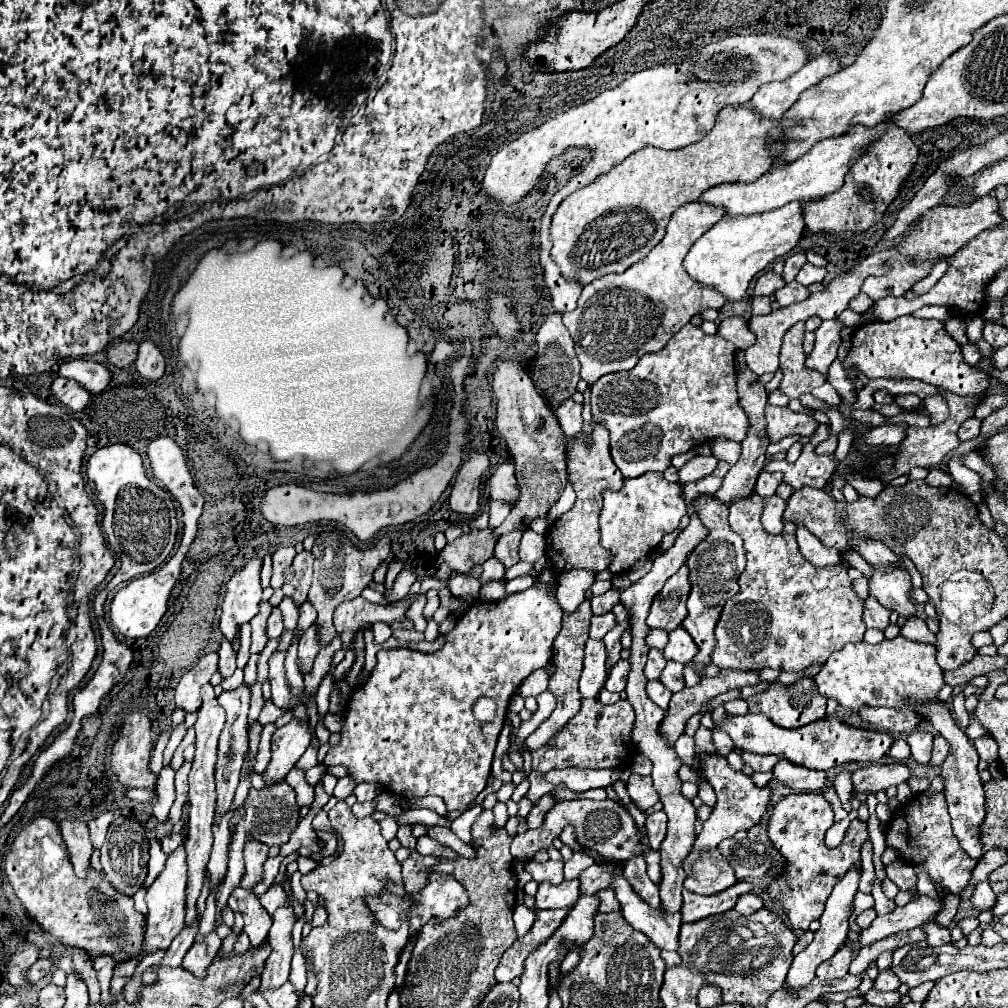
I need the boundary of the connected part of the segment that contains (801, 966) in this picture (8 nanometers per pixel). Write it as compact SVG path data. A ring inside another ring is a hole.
M850 869L842 881L836 883L836 889L830 893L828 901L826 901L826 909L820 917L820 929L814 933L814 941L794 957L792 965L790 965L790 971L784 979L784 989L796 997L800 989L804 989L814 977L816 977L816 967L824 961L828 961L832 957L832 953L836 953L842 945L844 945L844 939L846 939L846 933L848 933L848 919L852 915L852 899L854 899L854 893L858 891L858 879L860 879L860 873L858 869Z

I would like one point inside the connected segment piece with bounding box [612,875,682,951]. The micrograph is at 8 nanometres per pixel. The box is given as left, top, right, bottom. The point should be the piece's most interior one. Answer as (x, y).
(662, 930)

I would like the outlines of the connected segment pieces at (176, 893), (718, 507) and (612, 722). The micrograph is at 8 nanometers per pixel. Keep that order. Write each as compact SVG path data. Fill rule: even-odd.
M186 839L184 843L166 859L162 873L150 885L146 903L148 903L148 923L144 935L144 953L154 953L156 949L168 949L172 939L182 931L186 917L186 883L188 883L188 865L186 865Z
M698 495L692 501L692 507L696 509L700 521L704 523L708 535L686 557L686 567L690 571L688 581L690 581L692 589L690 589L690 595L686 601L688 617L684 619L682 627L692 635L692 639L700 647L700 651L694 657L694 663L696 663L696 667L702 667L702 665L710 663L710 651L716 643L714 625L718 621L720 609L724 607L724 601L734 597L734 593L738 589L738 577L746 565L746 557L744 557L744 549L742 549L742 537L738 533L734 533L728 525L728 503L716 501L716 497L712 497L712 495Z
M584 699L582 709L566 725L566 729L558 733L548 747L532 753L532 769L550 771L566 767L616 767L616 761L622 765L622 761L630 761L632 755L632 725L634 713L626 699L618 699L614 705L602 705L598 699Z

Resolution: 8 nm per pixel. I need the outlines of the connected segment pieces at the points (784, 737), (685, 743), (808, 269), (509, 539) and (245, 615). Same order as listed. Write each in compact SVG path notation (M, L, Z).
M748 713L744 717L726 715L722 723L716 723L712 727L712 731L728 733L734 739L734 745L742 751L758 755L780 755L794 765L808 769L822 769L822 771L848 761L860 761L864 765L878 763L878 759L888 753L894 741L888 733L852 727L840 719L818 719L816 723L808 723L798 729L784 729L768 721L764 713Z
M682 735L676 743L674 743L674 749L680 757L680 761L692 769L698 769L698 763L696 763L696 753L694 753L694 737L690 735Z
M804 263L802 269L800 269L798 275L796 275L796 281L802 283L802 285L810 285L810 283L822 281L824 275L826 275L826 269L824 269L824 267L820 269L820 267L814 267L812 263Z
M514 529L506 535L502 535L498 539L496 547L494 547L494 557L498 557L506 565L506 569L518 561L518 541L520 541L520 537L522 537L522 533L518 529Z
M252 557L242 569L234 571L226 583L224 601L220 607L220 631L228 641L234 639L242 623L250 621L258 613L258 603L262 599L260 569L262 561L258 557Z

